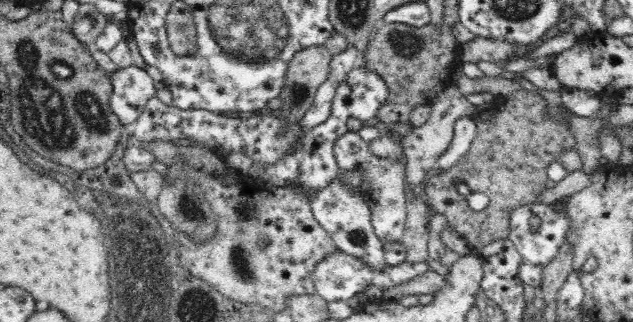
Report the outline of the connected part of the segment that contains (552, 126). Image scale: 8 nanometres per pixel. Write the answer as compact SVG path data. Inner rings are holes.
M522 89L511 94L510 98L501 98L498 115L491 124L480 125L470 150L452 168L446 172L432 176L424 181L424 199L430 204L434 213L442 214L448 224L456 229L467 241L475 254L487 244L500 238L509 238L509 214L519 206L534 203L540 193L547 192L550 183L547 179L548 165L556 160L562 150L575 148L576 141L566 127L558 119L550 119L547 103L543 96L532 94ZM482 192L489 198L489 205L481 212L475 212L466 201L466 193Z

